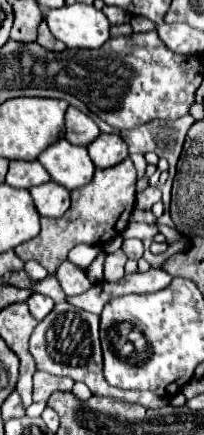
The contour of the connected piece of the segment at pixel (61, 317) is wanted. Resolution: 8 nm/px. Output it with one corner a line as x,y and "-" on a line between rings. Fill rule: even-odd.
60,302
52,308
52,312
34,328
30,338
30,352
36,360
36,368
50,372
54,376
68,376
74,382
84,382
92,394
110,396
116,400
124,400
130,404
140,404
144,408
160,408
166,406
168,400
152,394
152,392
136,392
136,390
120,390
106,384
102,376
102,348
98,340
98,316
92,312
84,312
76,306

